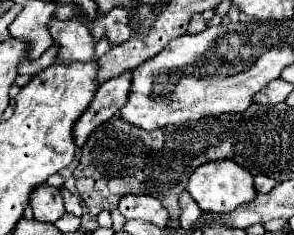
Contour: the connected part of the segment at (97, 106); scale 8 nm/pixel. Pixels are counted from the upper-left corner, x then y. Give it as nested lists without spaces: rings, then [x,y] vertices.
[[[126,71],[118,77],[112,77],[110,81],[104,81],[96,93],[96,97],[90,103],[90,109],[76,121],[74,125],[74,137],[76,145],[82,147],[88,135],[108,119],[120,113],[122,105],[128,101],[130,93],[130,81],[132,81],[132,71]]]

